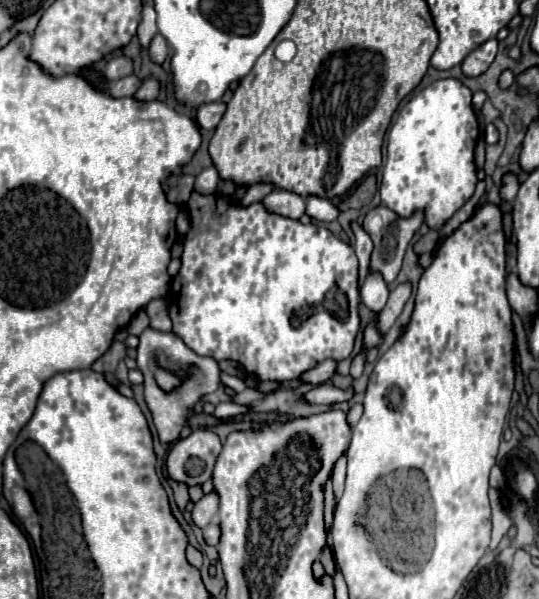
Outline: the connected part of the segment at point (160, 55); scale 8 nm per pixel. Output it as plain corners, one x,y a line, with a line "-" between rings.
156,34
156,36
152,38
152,42
150,42
150,46
148,46
148,54
150,54
150,60
152,60
154,64
162,64
162,62
168,58
166,40
164,40
160,34

